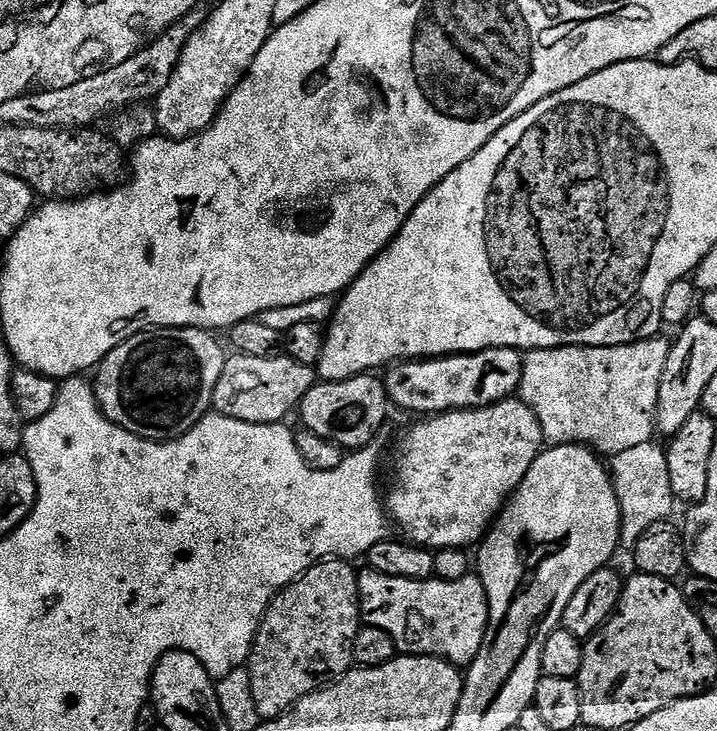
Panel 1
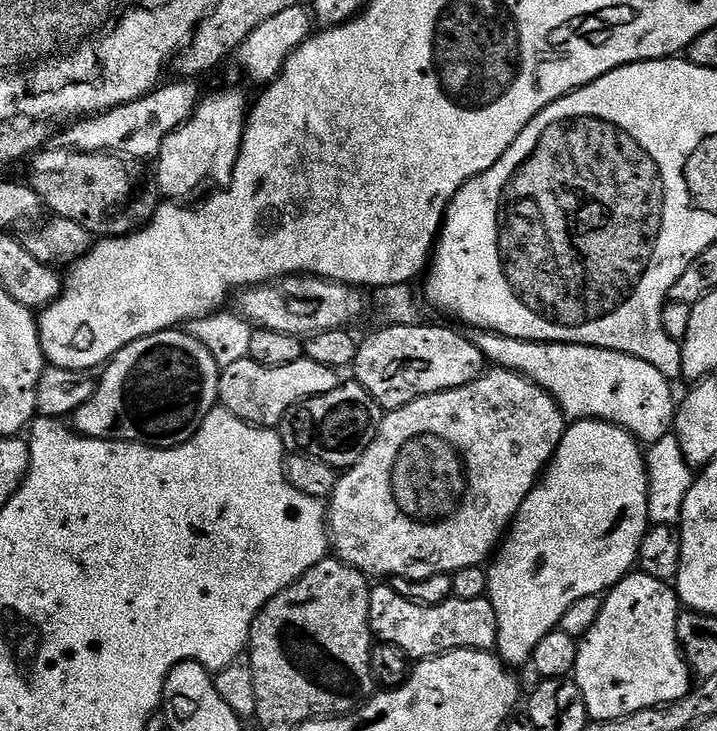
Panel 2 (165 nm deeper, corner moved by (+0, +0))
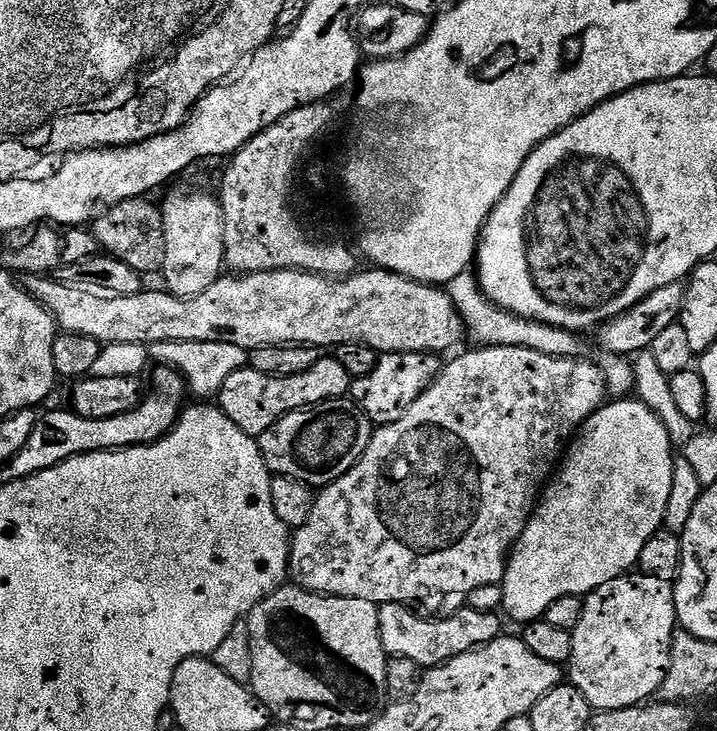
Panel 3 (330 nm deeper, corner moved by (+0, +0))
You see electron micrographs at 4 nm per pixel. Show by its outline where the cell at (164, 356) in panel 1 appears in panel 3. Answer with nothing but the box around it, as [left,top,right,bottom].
[7,366,186,480]

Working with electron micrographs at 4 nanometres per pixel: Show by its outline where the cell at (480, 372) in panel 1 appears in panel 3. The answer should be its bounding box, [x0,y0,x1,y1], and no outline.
[350,352,442,426]

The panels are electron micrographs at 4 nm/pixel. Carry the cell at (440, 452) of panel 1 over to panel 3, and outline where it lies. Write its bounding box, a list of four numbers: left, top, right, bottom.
[290,346,609,606]

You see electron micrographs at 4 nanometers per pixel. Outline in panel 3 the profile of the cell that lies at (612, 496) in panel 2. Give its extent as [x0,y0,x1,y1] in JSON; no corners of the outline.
[502,398,676,626]

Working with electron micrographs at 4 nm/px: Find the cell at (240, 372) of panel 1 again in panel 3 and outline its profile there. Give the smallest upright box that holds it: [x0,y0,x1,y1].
[218,358,354,438]

